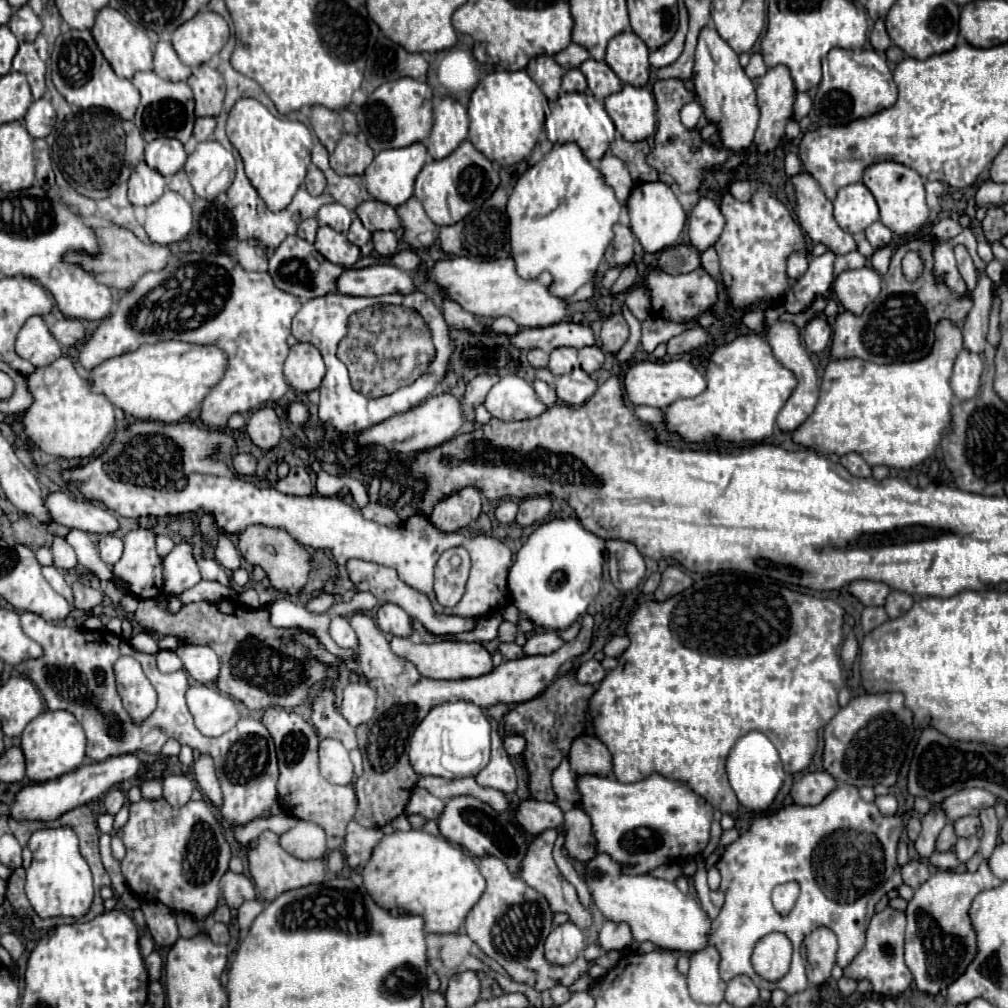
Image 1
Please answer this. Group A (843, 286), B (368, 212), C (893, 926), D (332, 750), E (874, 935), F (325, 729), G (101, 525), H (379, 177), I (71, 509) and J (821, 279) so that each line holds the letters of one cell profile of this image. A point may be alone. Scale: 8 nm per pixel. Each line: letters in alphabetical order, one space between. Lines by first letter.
A
B
C E
D
F
G I
H
J

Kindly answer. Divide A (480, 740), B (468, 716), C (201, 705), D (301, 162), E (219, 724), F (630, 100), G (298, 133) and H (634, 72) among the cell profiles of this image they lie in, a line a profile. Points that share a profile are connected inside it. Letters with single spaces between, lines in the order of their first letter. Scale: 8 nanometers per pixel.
A B
C E
D G
F
H

